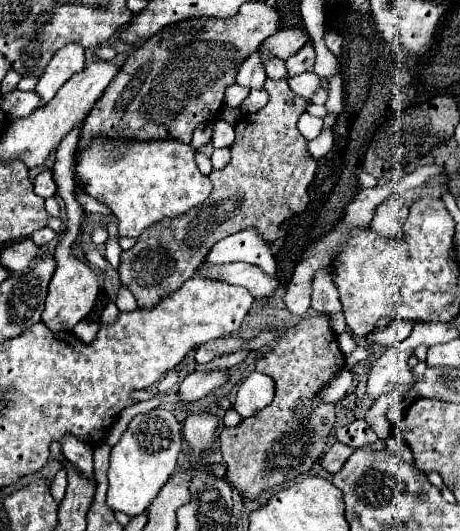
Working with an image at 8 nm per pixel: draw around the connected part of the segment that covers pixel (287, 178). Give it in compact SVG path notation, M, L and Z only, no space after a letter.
M267 79L265 91L269 93L269 103L261 111L243 115L235 125L237 139L231 161L223 169L211 171L211 197L187 215L165 219L143 231L137 245L121 253L119 277L133 291L139 307L153 307L163 295L177 291L197 273L211 247L223 237L243 229L257 229L263 241L273 243L287 235L281 227L283 221L305 211L309 203L307 185L315 175L315 159L307 151L307 139L297 129L297 119L309 103L289 89L287 79Z

